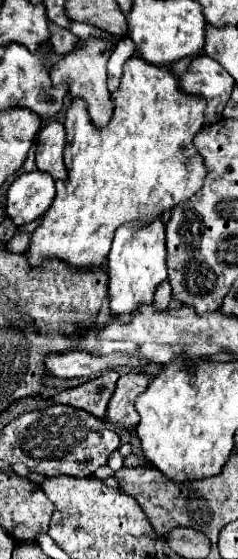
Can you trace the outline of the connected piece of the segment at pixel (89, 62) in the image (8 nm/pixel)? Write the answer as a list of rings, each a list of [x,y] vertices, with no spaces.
[[[88,38],[84,40],[84,44],[70,52],[70,54],[64,54],[58,64],[54,66],[54,70],[50,72],[50,78],[52,78],[52,86],[58,86],[62,82],[68,84],[68,94],[70,98],[86,98],[86,104],[88,104],[88,116],[92,118],[92,124],[96,128],[104,126],[110,122],[110,116],[112,116],[112,110],[114,110],[114,100],[112,96],[108,94],[106,90],[106,62],[108,62],[108,56],[112,54],[114,50],[114,44],[108,42],[108,40],[98,40],[98,38]]]

